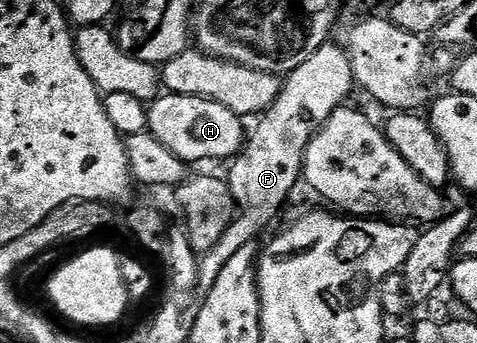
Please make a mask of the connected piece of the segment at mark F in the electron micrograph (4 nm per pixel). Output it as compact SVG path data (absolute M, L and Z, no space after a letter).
M332 44L318 47L306 63L283 78L280 94L269 109L259 114L257 121L260 122L253 129L251 126L244 148L231 158L226 180L237 214L230 227L226 227L222 239L218 239L218 243L199 258L196 289L201 294L207 295L211 291L218 275L222 275L222 267L226 267L242 247L253 244L257 240L255 237L279 215L292 188L301 184L306 147L321 125L326 124L330 115L347 102L344 100L354 90L348 54L339 44Z

